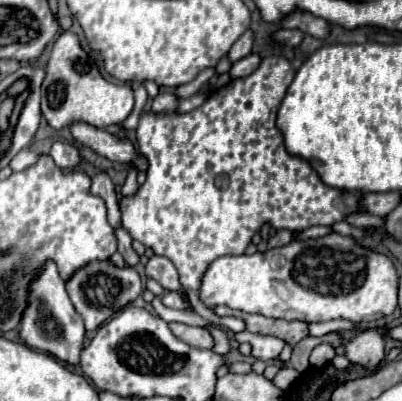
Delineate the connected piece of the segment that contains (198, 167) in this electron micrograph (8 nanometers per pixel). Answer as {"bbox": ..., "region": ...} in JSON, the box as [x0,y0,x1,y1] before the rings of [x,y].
{"bbox":[120,57,362,289],"region":[[[266,57],[262,59],[260,67],[244,77],[244,79],[232,79],[228,85],[216,89],[198,109],[190,111],[190,113],[142,113],[140,115],[140,121],[138,121],[138,129],[136,129],[136,139],[138,139],[138,149],[142,155],[148,157],[148,179],[146,183],[138,189],[138,193],[134,197],[124,197],[120,201],[120,209],[122,209],[122,227],[132,235],[132,239],[144,243],[146,247],[152,247],[156,255],[164,255],[168,257],[174,267],[178,269],[178,275],[180,275],[180,283],[184,289],[196,289],[200,287],[200,275],[204,275],[208,263],[212,263],[216,257],[220,255],[242,255],[246,251],[246,247],[250,245],[252,237],[262,229],[264,223],[270,223],[274,229],[286,229],[290,233],[298,233],[306,227],[312,227],[312,225],[334,225],[338,221],[344,221],[346,215],[350,213],[358,213],[362,211],[360,209],[360,201],[362,201],[362,191],[340,191],[340,189],[334,189],[334,187],[328,187],[322,183],[322,179],[318,177],[318,173],[312,169],[312,165],[302,159],[302,157],[296,157],[296,155],[290,155],[284,147],[284,139],[280,135],[280,131],[276,129],[276,111],[280,107],[280,101],[284,99],[284,93],[290,85],[290,81],[294,79],[296,75],[296,69],[292,67],[292,63],[286,59],[286,57]]]}

